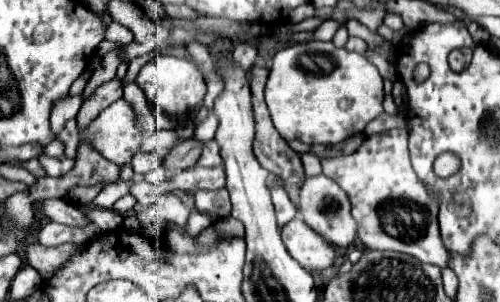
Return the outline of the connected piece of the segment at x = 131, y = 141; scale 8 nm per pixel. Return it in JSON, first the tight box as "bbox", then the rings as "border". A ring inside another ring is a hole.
{"bbox":[82,98,144,164],"border":[[[120,98],[100,112],[82,132],[82,138],[90,138],[92,146],[114,164],[126,164],[138,152],[144,130],[138,126],[132,106]]]}

